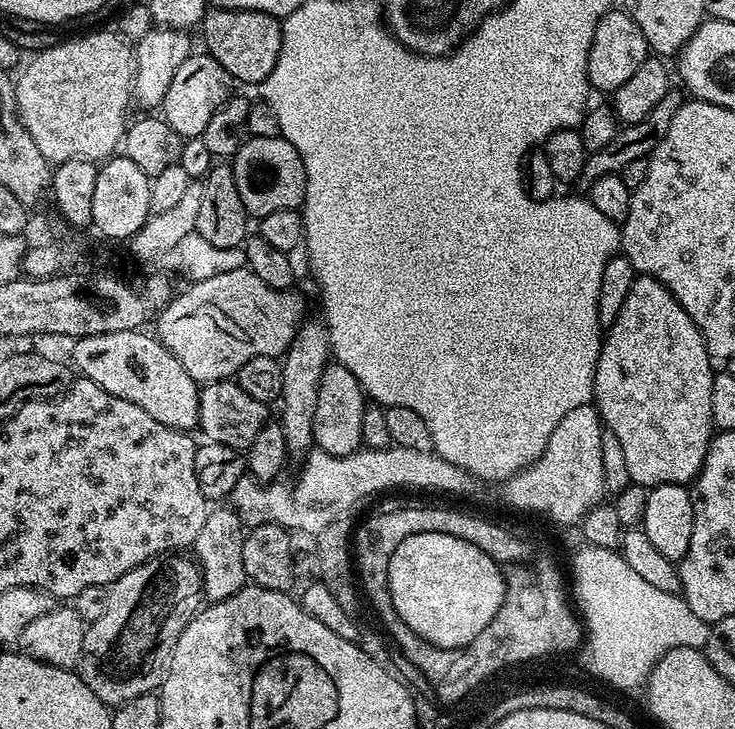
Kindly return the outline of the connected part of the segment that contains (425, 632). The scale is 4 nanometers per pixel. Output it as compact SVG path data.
M423 532L406 538L406 542L399 544L398 550L394 550L394 558L390 558L388 588L398 618L402 618L402 622L406 622L406 626L410 626L410 630L414 630L414 634L418 634L423 643L435 649L458 649L466 647L467 644L472 644L474 638L478 638L478 634L482 634L482 630L486 630L486 626L490 626L494 614L498 614L498 610L505 600L505 573L502 571L501 565L497 564L494 558L490 558L490 554L485 549L476 544L466 542L450 532Z

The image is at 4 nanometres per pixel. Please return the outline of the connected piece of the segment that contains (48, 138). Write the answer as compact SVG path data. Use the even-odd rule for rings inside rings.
M92 32L89 36L76 36L73 40L68 38L61 39L60 43L55 44L53 48L47 48L44 52L37 52L31 57L32 60L28 65L23 65L24 73L21 74L20 80L15 81L16 85L16 109L20 115L20 120L26 126L30 138L34 138L34 146L42 150L42 154L53 165L61 164L67 160L91 160L93 162L103 162L113 155L121 147L124 138L124 129L130 123L128 116L128 103L133 103L132 94L132 77L134 75L134 52L130 47L129 41L123 36L112 32Z

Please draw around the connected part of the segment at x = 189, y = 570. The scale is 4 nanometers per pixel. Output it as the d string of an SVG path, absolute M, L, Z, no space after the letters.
M175 551L151 556L142 562L142 566L134 566L134 570L122 574L122 578L108 588L105 612L93 624L87 625L84 633L84 654L80 658L78 671L86 686L90 686L90 690L94 690L94 694L98 694L98 698L102 698L102 702L109 706L124 704L130 698L138 698L138 694L156 692L164 682L168 659L182 630L201 607L202 573L191 555Z

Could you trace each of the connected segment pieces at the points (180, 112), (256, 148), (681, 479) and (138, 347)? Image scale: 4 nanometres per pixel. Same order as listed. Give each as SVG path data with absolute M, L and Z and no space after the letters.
M193 54L178 66L170 81L170 90L166 90L166 98L162 105L162 119L182 138L203 137L206 125L209 124L214 110L222 106L228 97L233 95L234 81L232 75L207 54Z
M253 136L244 141L244 145L231 157L234 186L237 196L247 215L259 218L266 214L274 214L274 210L287 208L299 209L306 194L306 170L302 166L302 158L294 146L283 136L262 138Z
M637 275L630 294L626 294L626 302L622 302L622 310L618 310L618 318L603 337L592 387L596 410L605 429L622 442L631 483L651 490L663 484L688 486L695 481L714 435L708 393L714 375L712 364L713 357L708 354L699 326L686 314L678 298L661 280Z
M118 330L79 337L73 343L76 345L72 348L71 363L83 379L98 382L106 394L134 402L134 406L146 410L146 414L162 422L162 426L191 433L200 422L198 402L201 385L186 374L182 362L178 362L178 358L174 358L174 354L170 354L155 335L147 336L146 333L144 330Z

